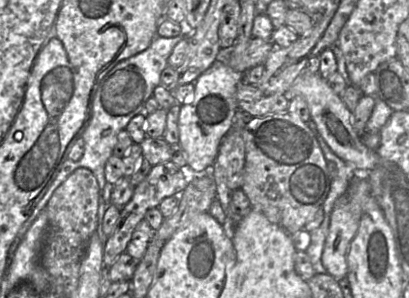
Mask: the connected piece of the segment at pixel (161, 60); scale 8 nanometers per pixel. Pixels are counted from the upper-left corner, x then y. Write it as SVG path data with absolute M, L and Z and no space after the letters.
M185 23L178 24L182 26L181 35L171 38L156 36L147 49L113 66L96 87L91 102L91 115L81 137L84 141L84 153L80 160L75 161L77 167L69 172L72 174L80 165L80 168L87 168L95 175L99 186L98 223L103 221L107 209L103 200L106 162L113 156L119 132L126 129L134 116L145 112L147 101L153 96L155 88L161 85L161 73L168 66L168 59L174 47L184 36L188 38Z

